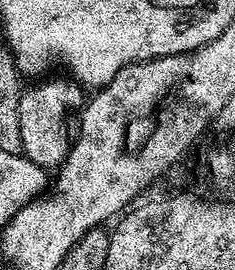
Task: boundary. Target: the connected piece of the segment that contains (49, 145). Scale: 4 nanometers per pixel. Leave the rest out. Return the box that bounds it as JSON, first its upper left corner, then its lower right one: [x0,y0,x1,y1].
[18,77,82,168]

